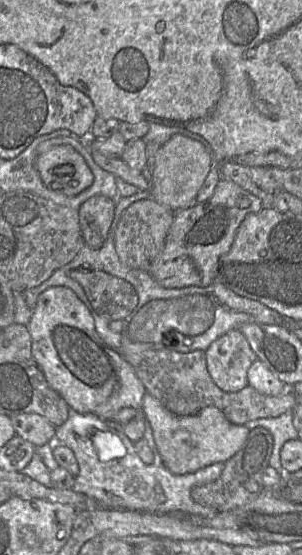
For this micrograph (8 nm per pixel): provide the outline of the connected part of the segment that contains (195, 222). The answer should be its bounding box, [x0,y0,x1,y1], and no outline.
[149,178,263,288]

